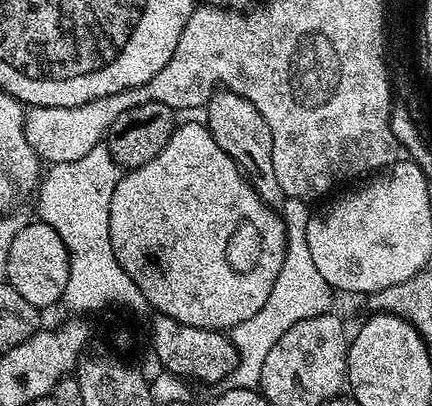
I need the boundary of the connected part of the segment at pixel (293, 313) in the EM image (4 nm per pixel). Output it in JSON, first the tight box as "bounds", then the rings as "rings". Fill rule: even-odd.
{"bounds":[230,198,334,389],"rings":[[[285,198],[281,203],[280,214],[287,232],[287,250],[282,269],[278,272],[266,304],[253,317],[233,327],[230,332],[230,340],[235,344],[237,353],[232,375],[233,385],[237,389],[255,389],[259,385],[262,365],[265,364],[267,355],[294,324],[331,311],[334,291],[315,267],[306,241],[306,226],[312,217],[307,206],[309,205],[303,198]]]}

